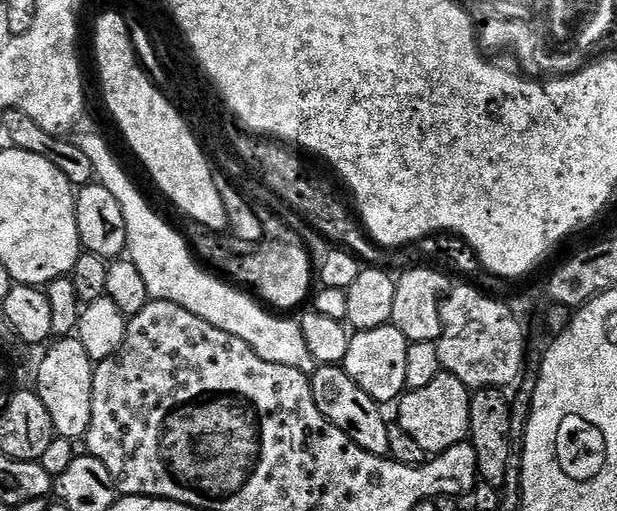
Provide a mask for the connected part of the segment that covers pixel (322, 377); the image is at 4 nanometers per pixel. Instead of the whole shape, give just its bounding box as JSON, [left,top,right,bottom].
[310,365,390,457]

